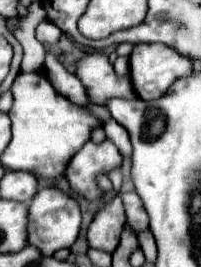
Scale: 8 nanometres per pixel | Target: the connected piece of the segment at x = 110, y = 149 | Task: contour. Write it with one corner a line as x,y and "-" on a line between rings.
107,139
103,143
87,141
67,167
69,187
75,195
85,197
87,201
99,201
103,197
103,191
97,185
97,175
109,173
119,167
121,155
111,141

